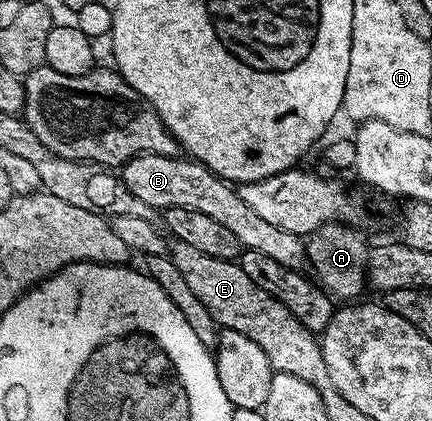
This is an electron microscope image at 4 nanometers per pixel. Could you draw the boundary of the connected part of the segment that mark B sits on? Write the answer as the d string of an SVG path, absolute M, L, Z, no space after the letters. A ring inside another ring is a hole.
M138 155L122 164L120 178L128 193L132 193L132 197L140 197L144 205L155 209L196 209L196 213L204 213L214 218L219 225L225 225L230 232L236 233L236 241L240 241L243 249L264 253L285 267L298 269L303 266L301 263L306 259L303 236L293 235L288 233L288 229L280 229L269 221L264 221L244 202L231 184L220 176L213 175L203 163L195 163L189 157Z

